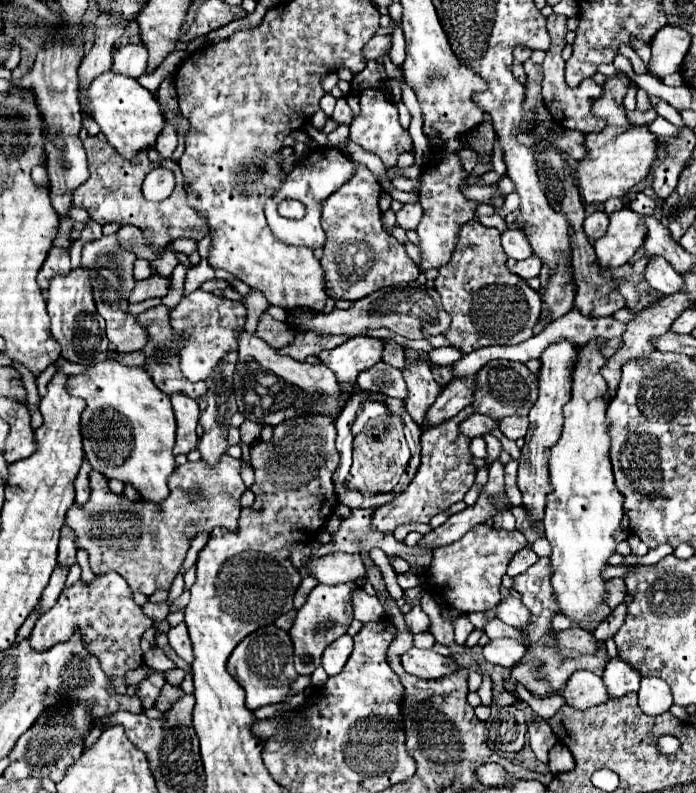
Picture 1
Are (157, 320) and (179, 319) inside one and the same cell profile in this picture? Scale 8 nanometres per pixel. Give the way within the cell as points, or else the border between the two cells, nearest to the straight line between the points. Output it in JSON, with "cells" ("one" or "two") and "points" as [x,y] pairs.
{"cells":"two","points":[[170,309],[169,321],[170,326],[173,328],[173,337],[181,345],[179,359],[182,374],[188,380],[195,383],[205,381]]}

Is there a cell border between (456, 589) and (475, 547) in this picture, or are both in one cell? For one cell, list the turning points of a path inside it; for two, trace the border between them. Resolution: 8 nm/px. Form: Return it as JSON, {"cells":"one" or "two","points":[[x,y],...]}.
{"cells":"one","points":[[472,553]]}

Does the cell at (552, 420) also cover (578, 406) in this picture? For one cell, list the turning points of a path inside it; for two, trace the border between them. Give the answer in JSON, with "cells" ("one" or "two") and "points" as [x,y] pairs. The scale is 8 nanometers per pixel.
{"cells":"two","points":[[550,475],[548,457],[552,446],[556,445],[561,436],[563,407],[571,398],[571,375],[573,375],[577,352]]}

